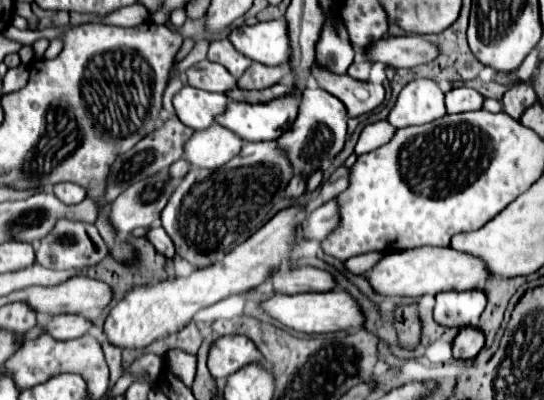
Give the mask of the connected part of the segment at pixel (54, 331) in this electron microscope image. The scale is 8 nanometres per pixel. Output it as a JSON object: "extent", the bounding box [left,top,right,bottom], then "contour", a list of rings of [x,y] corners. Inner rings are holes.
{"extent":[41,314,91,340],"contour":[[[61,314],[61,316],[51,316],[41,326],[43,326],[45,334],[49,334],[55,340],[69,340],[69,338],[77,338],[77,336],[85,334],[91,328],[91,322],[83,316]]]}

